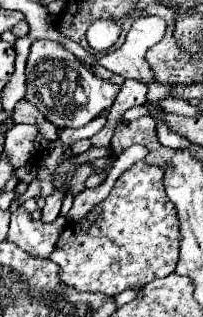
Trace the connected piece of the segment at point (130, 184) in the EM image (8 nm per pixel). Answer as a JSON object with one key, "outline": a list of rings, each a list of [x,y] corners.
{"outline":[[[141,160],[117,178],[109,196],[85,218],[69,222],[49,260],[59,264],[59,278],[78,292],[103,292],[115,296],[123,290],[143,288],[147,282],[169,276],[179,260],[179,238],[179,218],[175,218],[175,204],[163,190],[163,170]]]}

